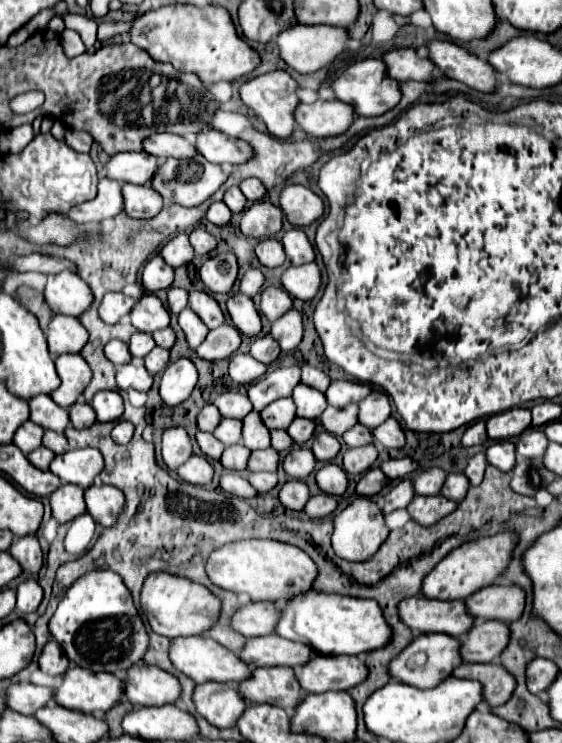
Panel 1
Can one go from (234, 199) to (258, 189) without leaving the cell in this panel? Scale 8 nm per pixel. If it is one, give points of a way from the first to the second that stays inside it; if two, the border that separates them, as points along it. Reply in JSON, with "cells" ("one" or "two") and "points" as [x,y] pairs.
{"cells":"two","points":[[239,186],[239,189],[244,193],[244,196],[247,198],[247,200]]}

